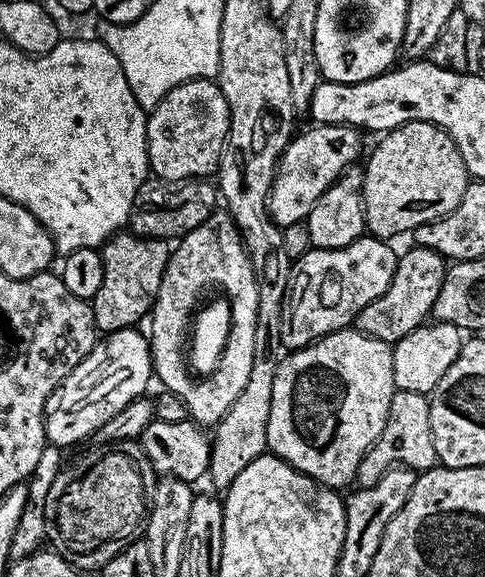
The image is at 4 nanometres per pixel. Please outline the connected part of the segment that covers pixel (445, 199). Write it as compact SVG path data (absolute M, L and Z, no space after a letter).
M413 121L406 123L400 127L394 127L393 130L386 132L382 136L383 139L371 151L371 156L368 157L367 163L363 167L363 222L366 230L374 235L377 239L394 240L394 235L403 235L413 233L421 225L433 223L436 219L442 219L444 215L448 215L453 209L457 209L457 205L461 201L461 197L465 197L465 189L469 182L469 176L465 169L465 161L461 161L461 153L457 149L457 145L449 137L449 133L445 133L437 125L426 123L425 121Z

